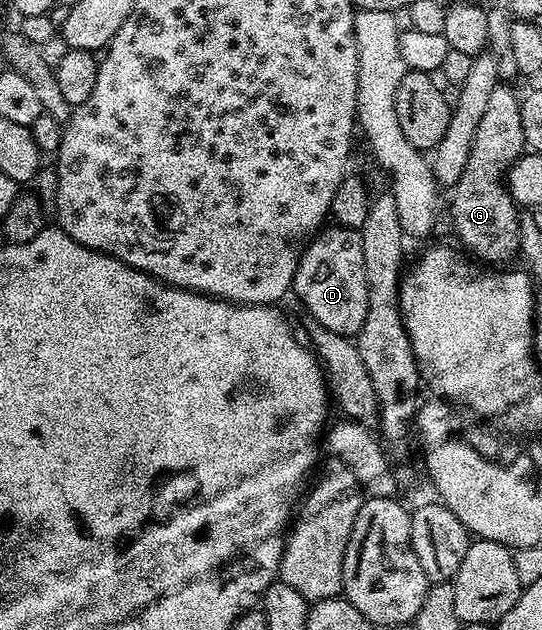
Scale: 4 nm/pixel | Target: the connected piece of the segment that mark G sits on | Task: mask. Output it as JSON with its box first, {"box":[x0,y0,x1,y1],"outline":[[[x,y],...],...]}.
{"box":[451,84,526,264],"outline":[[[507,84],[496,86],[486,103],[486,109],[477,132],[475,132],[472,149],[468,156],[467,164],[459,178],[458,182],[452,187],[451,193],[451,220],[453,228],[461,240],[462,244],[470,251],[476,259],[487,264],[497,264],[493,262],[507,262],[513,256],[514,258],[520,251],[520,213],[519,208],[510,196],[508,187],[502,180],[503,175],[508,168],[515,163],[522,154],[524,154],[526,145],[523,136],[522,112],[518,95],[510,89]]]}

